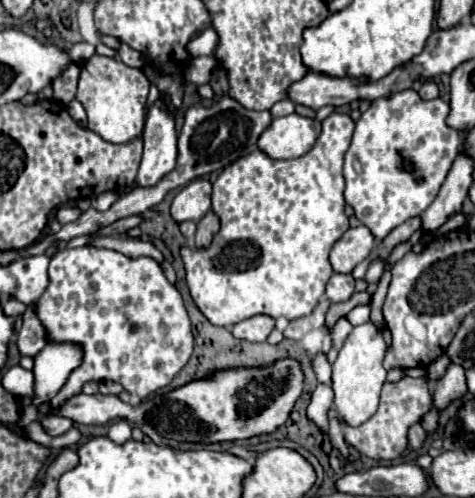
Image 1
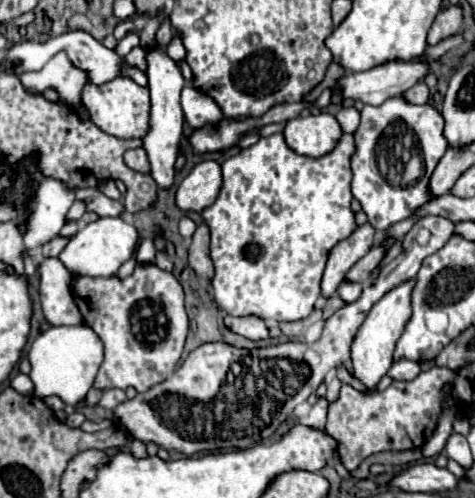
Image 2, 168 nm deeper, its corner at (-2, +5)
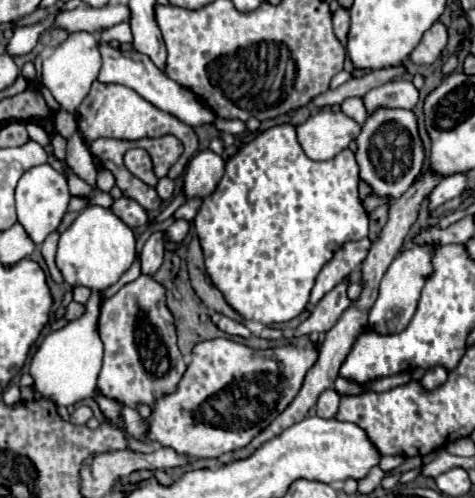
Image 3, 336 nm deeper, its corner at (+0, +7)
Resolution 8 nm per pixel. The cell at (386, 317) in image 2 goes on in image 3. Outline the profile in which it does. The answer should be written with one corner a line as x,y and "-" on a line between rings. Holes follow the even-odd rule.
416,244
414,248
404,250
402,254
398,254
394,258
394,262
388,266
388,270
386,270
382,282
380,282
378,300
374,302
374,306
370,310
370,316
368,316
370,328
374,332
398,334
408,326
408,322
412,320
412,316
416,312
416,304
420,300
422,286
426,284
428,276
432,274
432,252
436,252
434,246

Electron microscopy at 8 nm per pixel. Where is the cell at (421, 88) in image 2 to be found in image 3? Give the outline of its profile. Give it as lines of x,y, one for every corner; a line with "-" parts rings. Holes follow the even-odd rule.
392,80
364,94
366,112
376,112
376,108
408,108
412,110
418,102
418,90
412,82

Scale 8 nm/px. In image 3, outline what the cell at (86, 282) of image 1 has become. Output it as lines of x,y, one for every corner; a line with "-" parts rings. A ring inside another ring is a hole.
140,276
138,280
126,284
110,300
102,304
98,332
104,342
104,362
98,374
98,388
104,396
120,404
126,404
130,408
138,408
140,404
152,406
160,396
172,394
176,390
176,384
180,382
180,376
184,376
188,366
176,346
174,318
166,308
164,288
158,282
154,282
150,276

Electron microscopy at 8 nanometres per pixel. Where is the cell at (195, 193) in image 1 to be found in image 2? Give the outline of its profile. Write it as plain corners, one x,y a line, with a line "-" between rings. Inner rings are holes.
204,160
182,180
176,190
176,206
182,212
202,212
206,206
214,204
222,186
220,164
214,160

